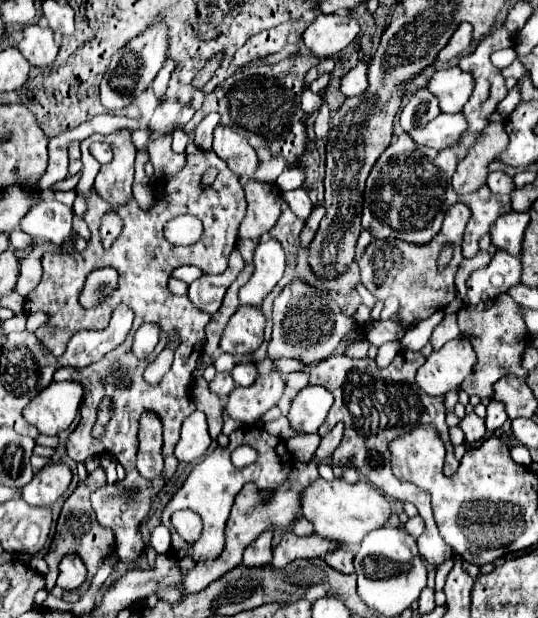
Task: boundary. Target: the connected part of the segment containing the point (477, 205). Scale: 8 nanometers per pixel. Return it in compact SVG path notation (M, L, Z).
M483 187L475 193L465 196L465 203L470 207L472 216L465 228L462 251L465 258L472 258L479 251L479 239L489 231L489 225L503 213L511 211L511 197L499 199L497 213L497 197L491 189Z

